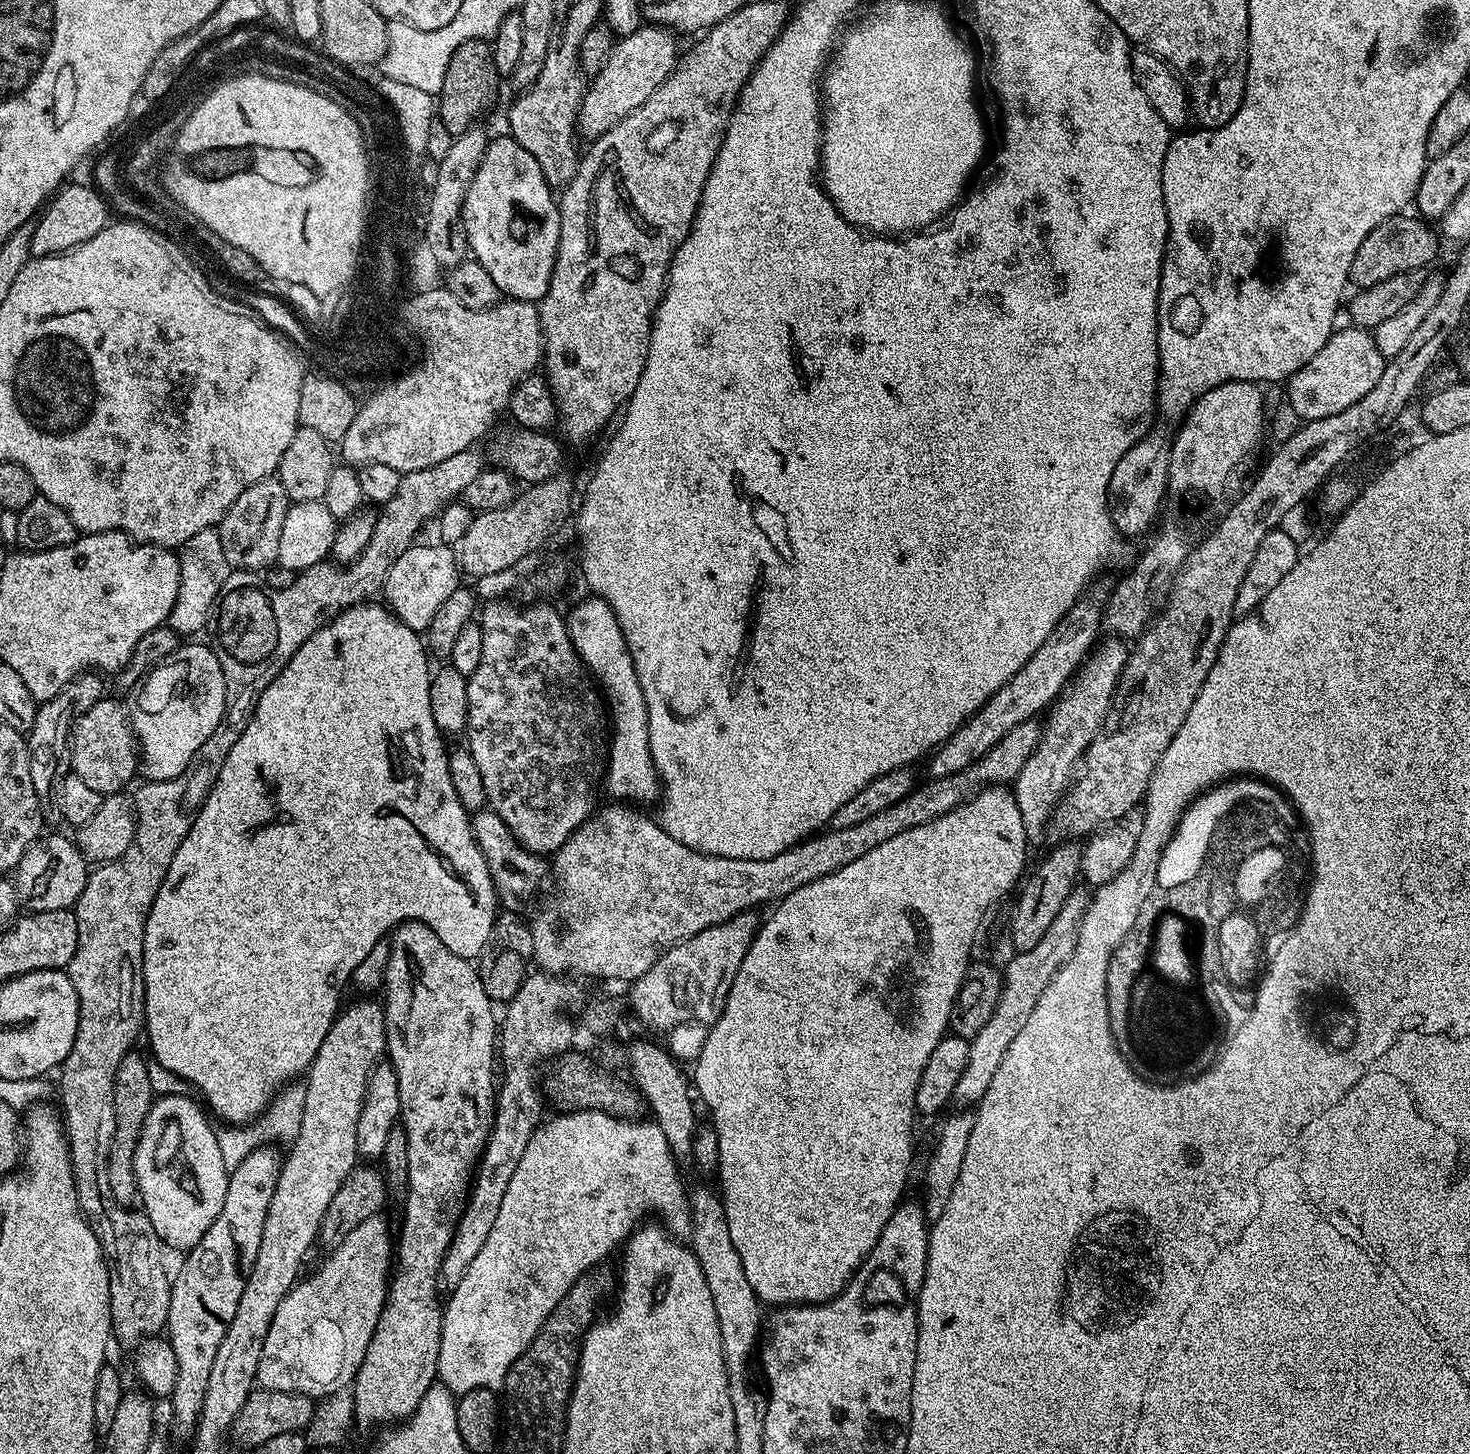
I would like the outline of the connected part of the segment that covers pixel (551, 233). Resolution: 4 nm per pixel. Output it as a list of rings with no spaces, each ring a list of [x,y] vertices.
[[[511,134],[489,139],[482,162],[466,190],[462,206],[462,222],[466,226],[466,238],[471,255],[486,266],[490,278],[499,286],[505,297],[513,300],[538,302],[550,286],[550,278],[556,261],[560,237],[560,205],[552,197],[553,185],[546,182],[542,166],[534,162],[534,154],[519,144]]]

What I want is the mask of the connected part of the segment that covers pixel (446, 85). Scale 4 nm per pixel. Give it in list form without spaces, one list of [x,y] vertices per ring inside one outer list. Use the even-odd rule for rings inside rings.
[[[470,40],[463,42],[450,58],[445,78],[438,95],[438,124],[449,132],[449,137],[461,136],[467,128],[473,127],[476,120],[492,104],[496,96],[496,87],[502,83],[502,77],[494,66],[492,45],[488,40]]]

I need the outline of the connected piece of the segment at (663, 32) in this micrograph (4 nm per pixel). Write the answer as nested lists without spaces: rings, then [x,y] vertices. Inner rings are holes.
[[[641,26],[634,30],[634,34],[621,36],[613,43],[612,52],[606,58],[602,70],[591,77],[584,90],[576,126],[579,135],[583,139],[585,136],[585,141],[597,140],[602,134],[606,134],[606,130],[618,126],[622,118],[638,110],[638,106],[642,106],[642,102],[646,102],[646,98],[650,98],[650,94],[654,94],[654,90],[662,86],[662,82],[666,82],[678,63],[675,38],[677,39],[663,26]]]

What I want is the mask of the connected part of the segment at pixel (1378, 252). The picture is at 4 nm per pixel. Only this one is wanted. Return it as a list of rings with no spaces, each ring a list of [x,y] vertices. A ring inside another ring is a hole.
[[[1408,215],[1391,216],[1366,236],[1351,263],[1348,281],[1353,287],[1370,288],[1396,274],[1421,271],[1437,256],[1440,243],[1437,231],[1427,221]]]

